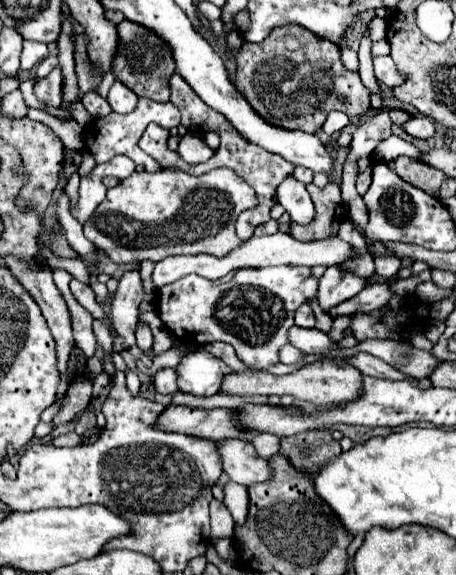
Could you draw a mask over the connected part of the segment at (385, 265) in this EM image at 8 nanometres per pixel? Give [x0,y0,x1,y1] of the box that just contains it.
[373,256,401,278]

